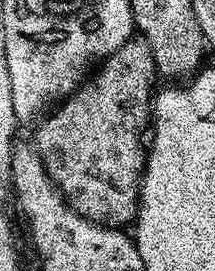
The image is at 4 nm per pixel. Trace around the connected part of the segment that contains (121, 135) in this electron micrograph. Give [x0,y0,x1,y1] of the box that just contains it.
[35,36,158,228]

